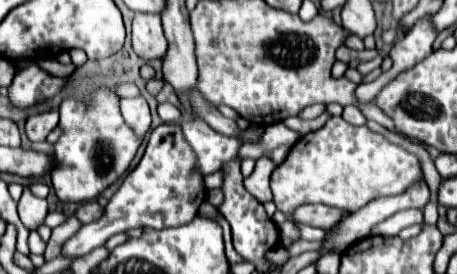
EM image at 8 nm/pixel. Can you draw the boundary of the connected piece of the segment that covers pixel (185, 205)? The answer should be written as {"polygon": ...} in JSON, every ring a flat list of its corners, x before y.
{"polygon":[[162,123,150,133,144,157,140,159,136,169,126,175,120,189,112,195,112,199,104,207,104,215,98,221,82,225,82,229,64,243,62,253,70,257,82,257,92,249,104,245,112,235,136,227,164,229,184,225,196,217,198,207,204,199,206,189,202,185,202,175,194,171,194,153,184,141,180,125]]}

